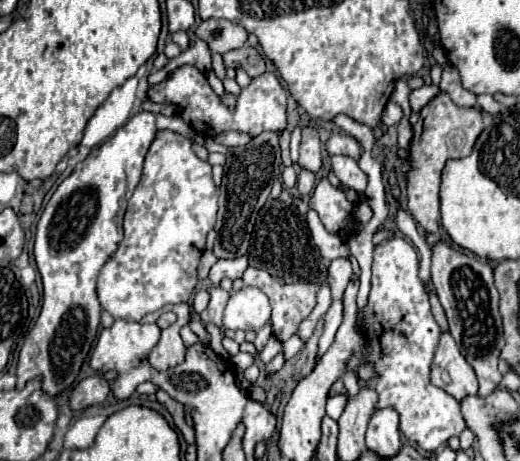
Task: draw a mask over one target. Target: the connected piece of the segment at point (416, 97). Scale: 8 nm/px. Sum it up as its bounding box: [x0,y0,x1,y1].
[411,85,439,111]

